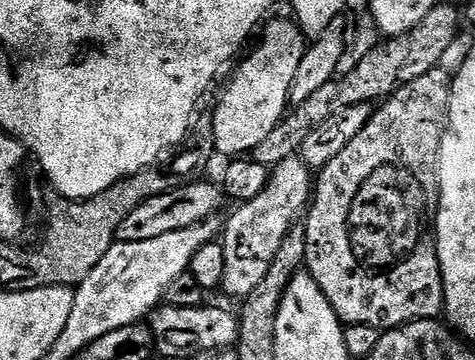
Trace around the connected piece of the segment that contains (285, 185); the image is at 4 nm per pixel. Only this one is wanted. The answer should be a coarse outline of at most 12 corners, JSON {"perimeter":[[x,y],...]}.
{"perimeter":[[301,157],[225,221],[221,293],[244,300],[268,276],[312,201]]}

